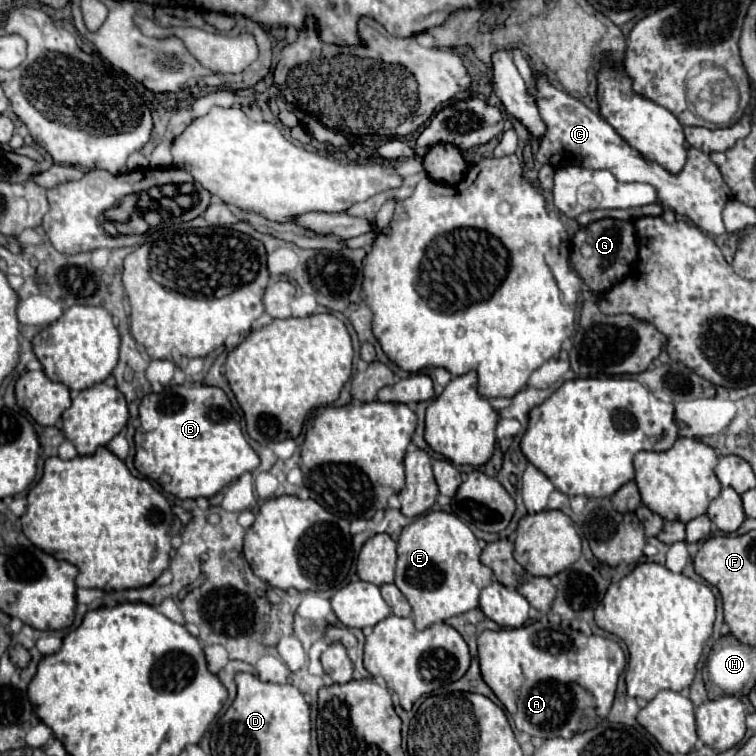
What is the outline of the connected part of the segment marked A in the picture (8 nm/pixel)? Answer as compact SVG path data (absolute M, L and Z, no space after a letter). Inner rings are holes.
M549 622L497 632L485 630L477 644L485 684L505 710L519 718L513 720L517 730L537 738L571 738L595 728L609 714L619 674L625 668L623 650L615 640L585 636L571 628L551 628Z

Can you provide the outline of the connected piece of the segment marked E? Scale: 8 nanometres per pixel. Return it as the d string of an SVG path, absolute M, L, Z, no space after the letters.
M427 512L425 516L419 516L415 522L405 526L397 542L397 554L399 558L395 568L395 586L403 592L403 596L411 604L413 622L415 622L415 628L419 630L477 608L479 592L493 580L491 568L479 562L481 548L477 544L475 534L457 516L447 512Z

